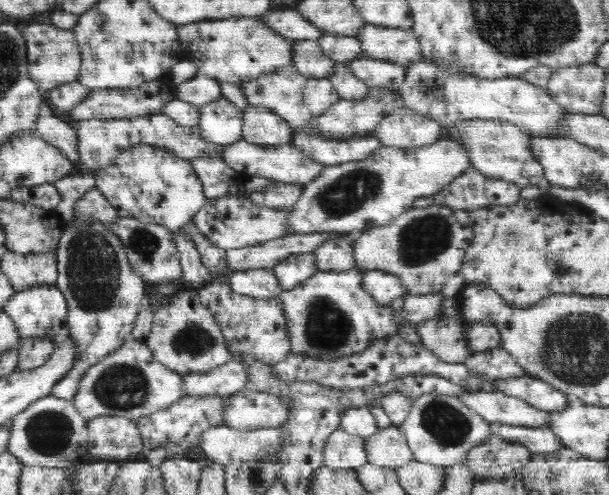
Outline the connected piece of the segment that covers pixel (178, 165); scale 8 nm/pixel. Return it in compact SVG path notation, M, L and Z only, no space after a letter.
M137 144L128 147L95 174L97 188L117 209L119 216L162 225L172 232L191 222L207 201L203 184L193 172L191 161L154 145Z

